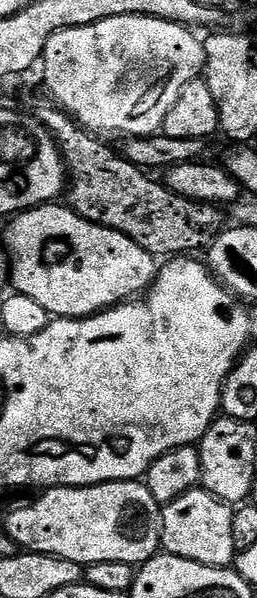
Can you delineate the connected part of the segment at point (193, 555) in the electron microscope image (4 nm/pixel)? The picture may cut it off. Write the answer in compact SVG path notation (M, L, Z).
M199 486L188 494L176 498L176 502L162 509L162 548L169 555L188 558L192 562L207 564L213 568L225 568L235 563L236 549L232 538L231 505L215 498L211 492Z

